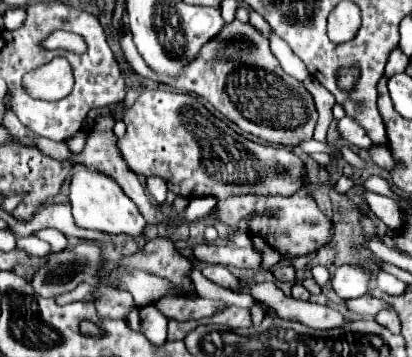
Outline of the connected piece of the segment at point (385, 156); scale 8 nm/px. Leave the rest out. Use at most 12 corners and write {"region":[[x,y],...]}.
{"region":[[370,145],[372,161],[380,169],[394,171],[396,159],[386,147]]}

